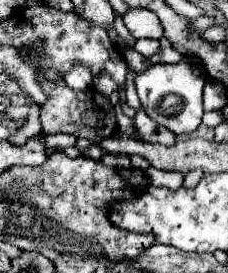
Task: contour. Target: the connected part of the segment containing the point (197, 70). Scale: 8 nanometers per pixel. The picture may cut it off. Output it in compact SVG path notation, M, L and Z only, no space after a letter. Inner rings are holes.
M183 59L175 65L151 65L135 79L137 93L145 113L161 127L169 129L175 135L193 133L201 125L203 117L203 85L205 71L197 61Z

